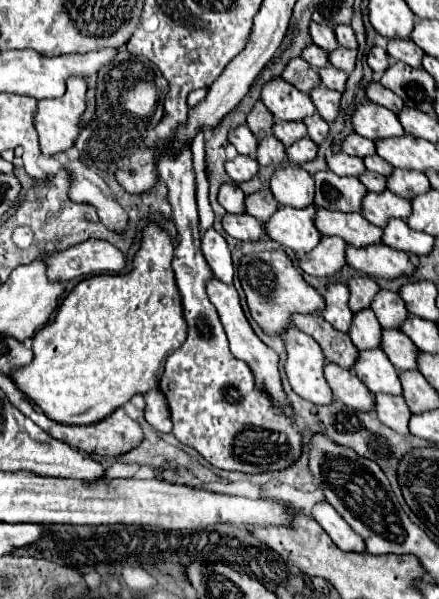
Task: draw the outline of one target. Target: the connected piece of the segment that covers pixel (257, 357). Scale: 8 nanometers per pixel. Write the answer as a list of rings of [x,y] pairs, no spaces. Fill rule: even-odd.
[[[211,276],[211,278],[207,280],[205,288],[207,288],[207,296],[209,296],[211,304],[217,308],[217,314],[219,314],[221,324],[223,324],[223,328],[225,328],[225,334],[227,334],[227,338],[229,338],[231,354],[233,354],[235,358],[239,358],[239,360],[245,360],[245,362],[249,364],[249,368],[253,370],[253,374],[255,374],[257,386],[263,388],[263,390],[267,390],[267,392],[273,396],[273,400],[275,400],[277,404],[281,404],[281,408],[283,408],[285,412],[291,414],[291,406],[287,406],[287,396],[285,396],[285,392],[283,392],[283,388],[281,388],[279,356],[277,356],[267,344],[263,344],[263,342],[257,338],[257,334],[253,332],[253,328],[249,326],[249,322],[247,322],[247,318],[245,318],[245,314],[243,314],[243,308],[241,308],[241,304],[239,304],[239,294],[237,294],[235,286],[233,286],[233,284],[225,284],[225,282],[217,280],[215,276]]]

